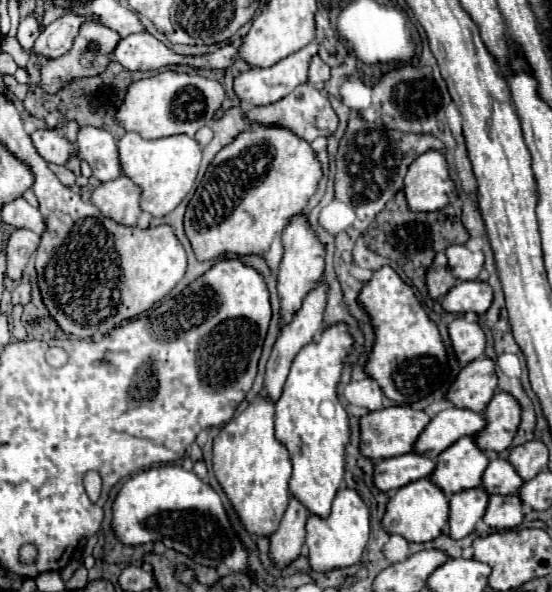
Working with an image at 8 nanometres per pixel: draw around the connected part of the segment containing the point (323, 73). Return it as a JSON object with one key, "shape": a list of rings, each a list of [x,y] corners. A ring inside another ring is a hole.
{"shape":[[[313,56],[311,66],[309,66],[309,82],[317,84],[317,82],[327,82],[327,80],[329,80],[329,66],[319,56]]]}

